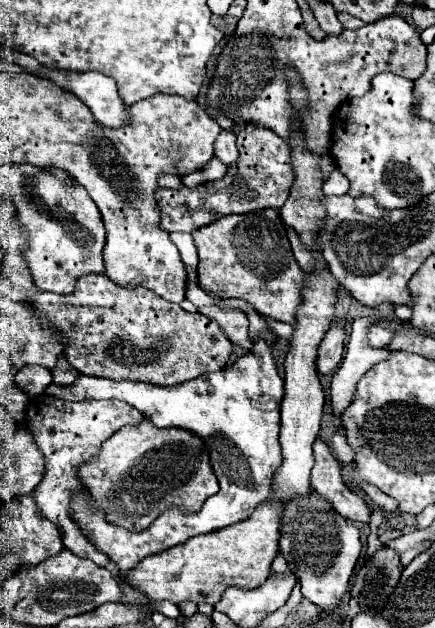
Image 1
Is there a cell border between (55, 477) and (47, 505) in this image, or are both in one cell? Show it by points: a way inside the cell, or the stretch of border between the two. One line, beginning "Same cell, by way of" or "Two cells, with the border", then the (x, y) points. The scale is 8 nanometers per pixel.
Same cell, by way of (48, 500)

